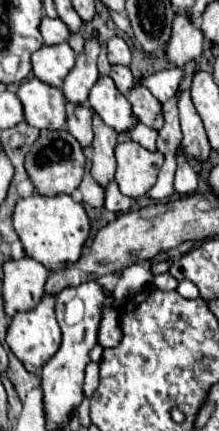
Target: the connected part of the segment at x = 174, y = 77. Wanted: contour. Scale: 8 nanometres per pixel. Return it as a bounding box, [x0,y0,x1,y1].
[135,68,183,104]

